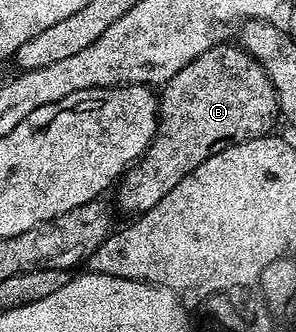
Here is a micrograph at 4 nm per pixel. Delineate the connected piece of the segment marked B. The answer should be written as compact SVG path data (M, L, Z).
M218 43L203 51L193 62L185 67L170 81L163 85L159 93L157 106L157 130L153 136L153 142L147 147L147 151L139 160L133 162L125 170L116 186L116 208L121 208L129 215L140 215L151 211L179 179L191 175L199 163L207 160L211 154L227 148L247 139L264 137L270 132L273 120L279 117L277 93L273 89L273 83L268 77L268 72L256 61L251 54L245 52L236 44Z

